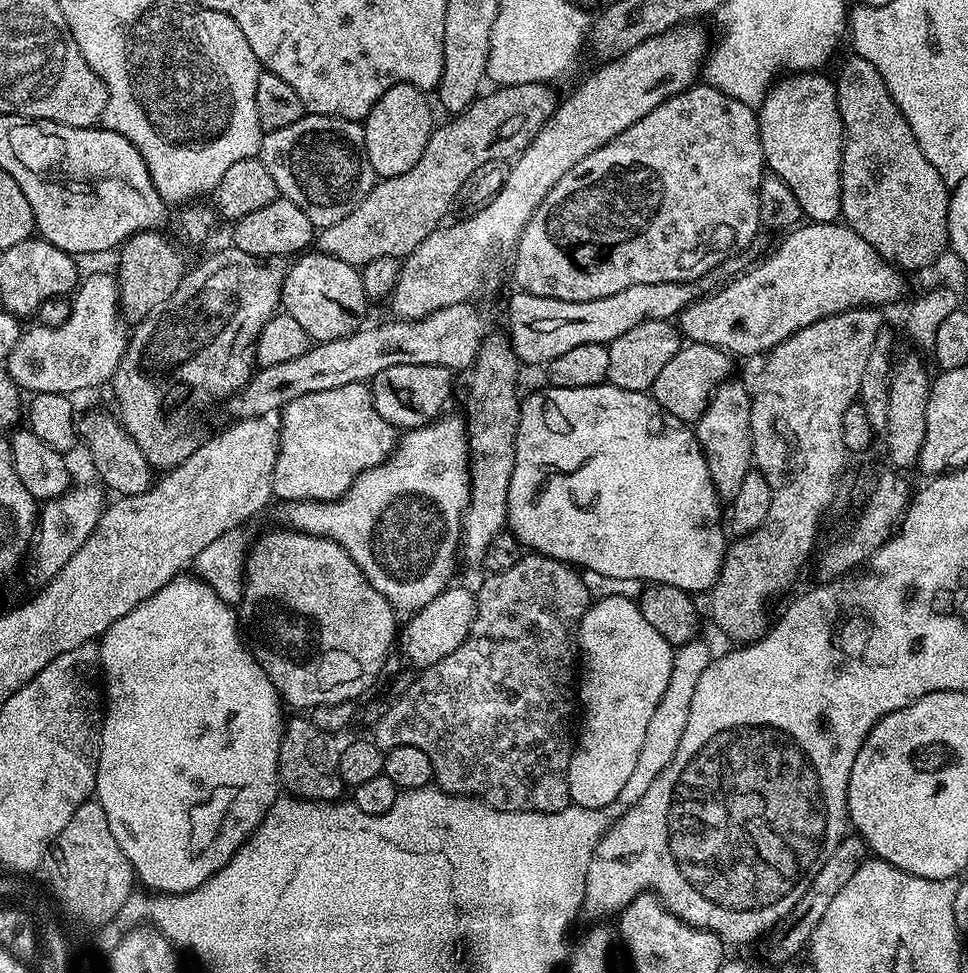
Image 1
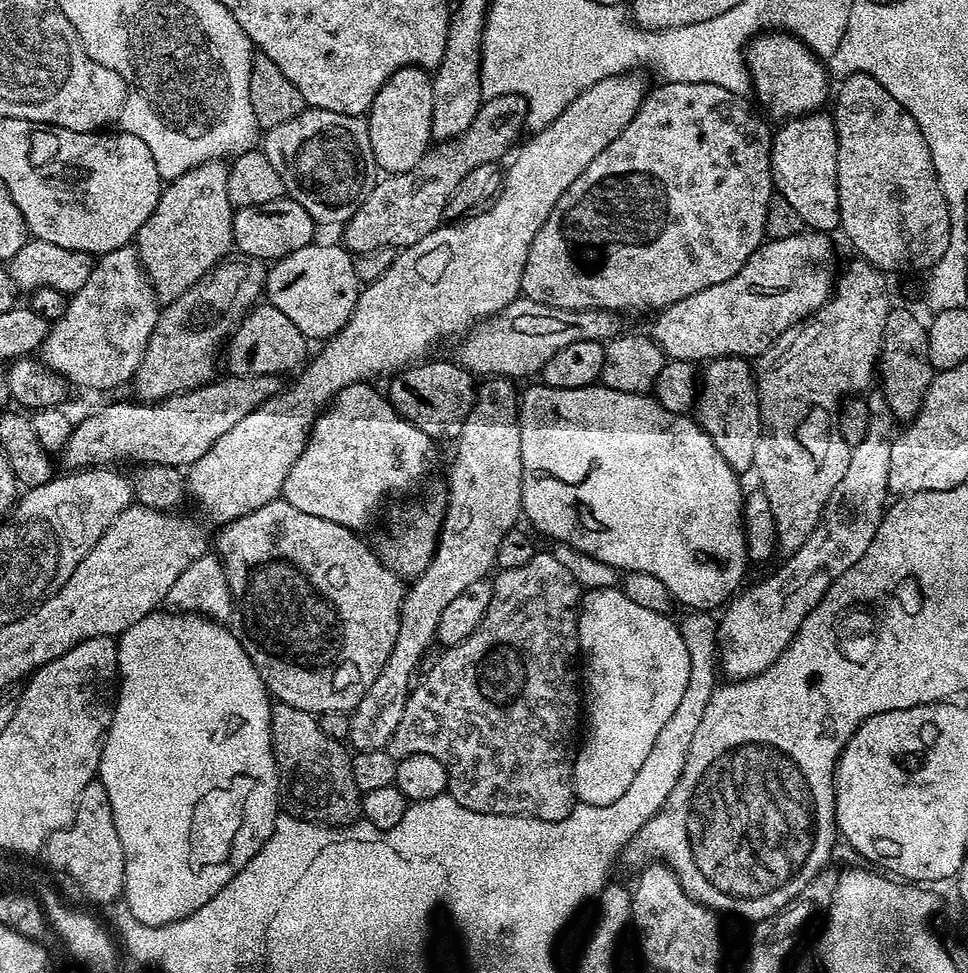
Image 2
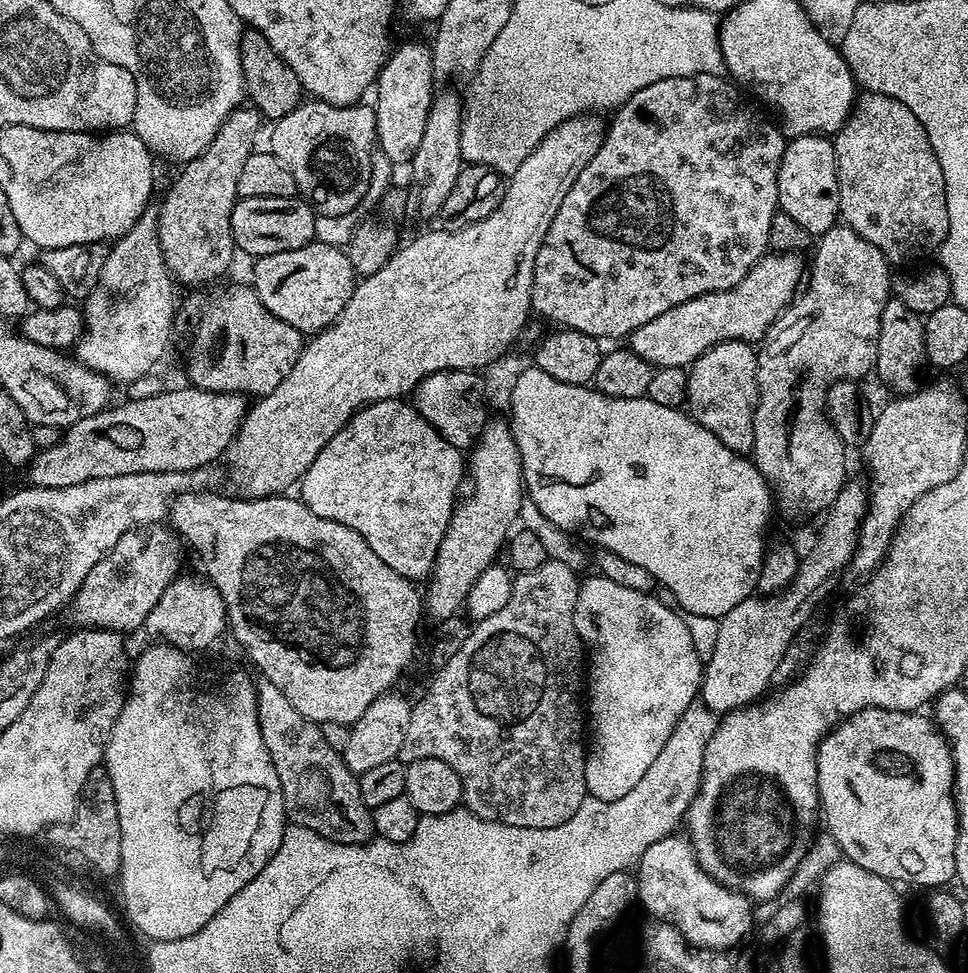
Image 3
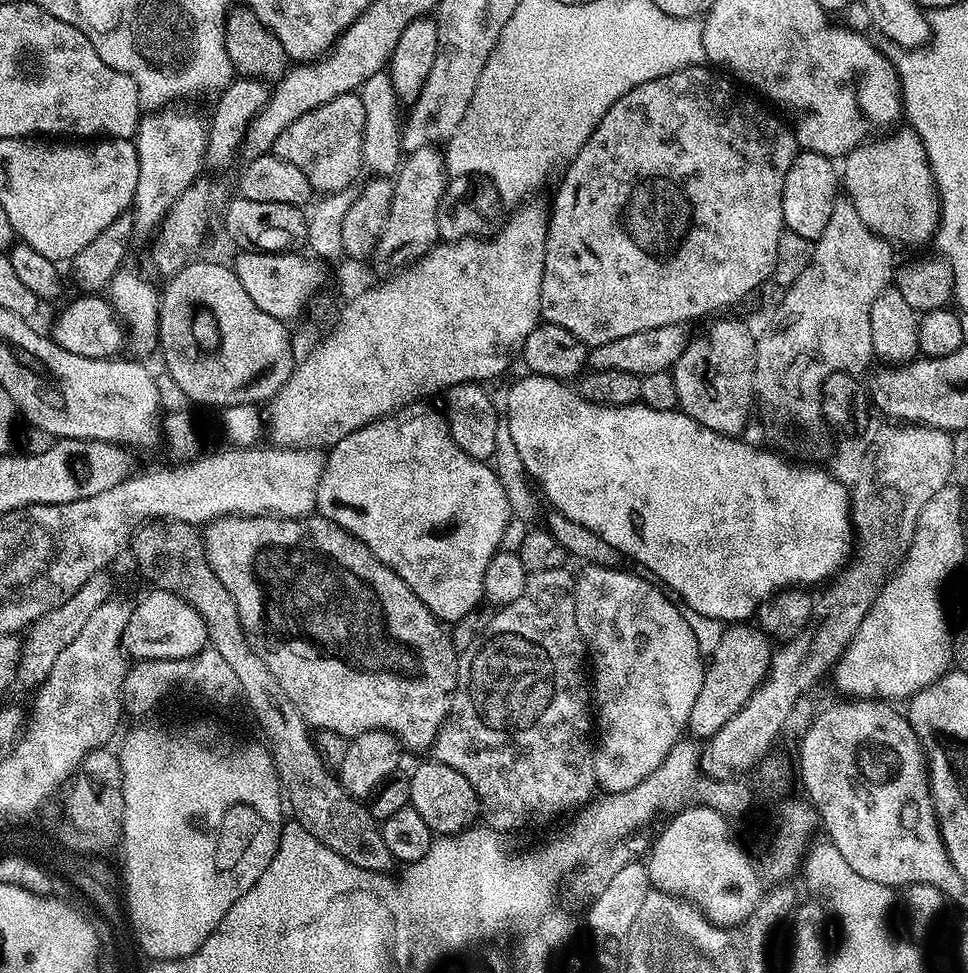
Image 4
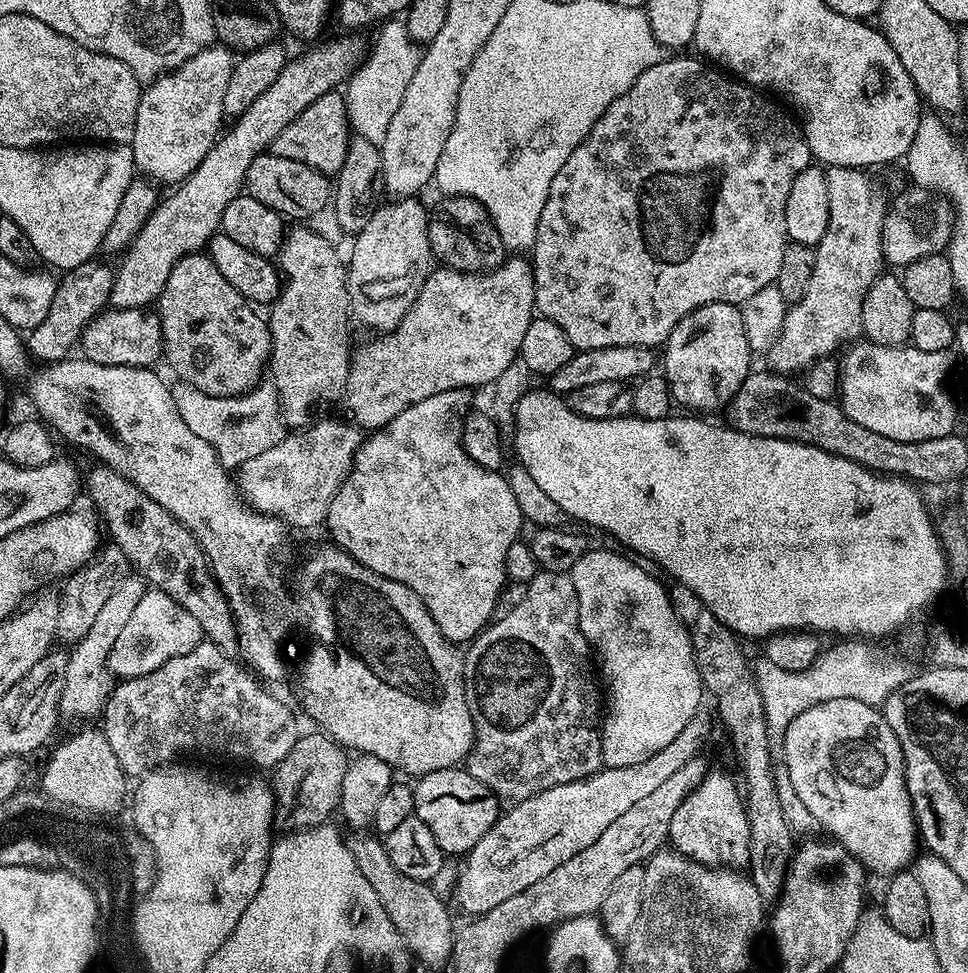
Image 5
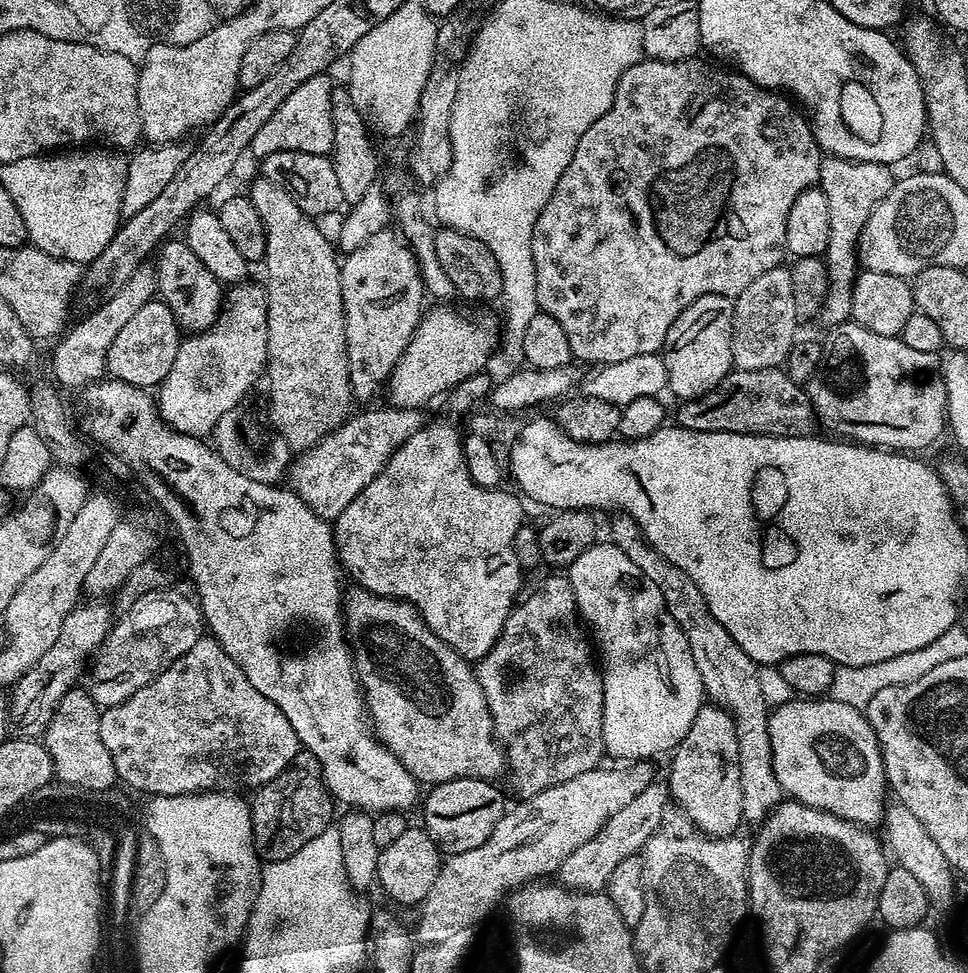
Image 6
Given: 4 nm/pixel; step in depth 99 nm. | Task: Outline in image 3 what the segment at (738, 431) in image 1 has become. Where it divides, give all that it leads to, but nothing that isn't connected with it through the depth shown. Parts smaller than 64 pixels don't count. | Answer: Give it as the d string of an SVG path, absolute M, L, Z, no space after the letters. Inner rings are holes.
M729 342L706 350L706 354L698 357L687 369L687 411L693 420L710 430L722 446L737 454L751 453L754 446L754 414L758 402L757 355L757 349L751 343Z

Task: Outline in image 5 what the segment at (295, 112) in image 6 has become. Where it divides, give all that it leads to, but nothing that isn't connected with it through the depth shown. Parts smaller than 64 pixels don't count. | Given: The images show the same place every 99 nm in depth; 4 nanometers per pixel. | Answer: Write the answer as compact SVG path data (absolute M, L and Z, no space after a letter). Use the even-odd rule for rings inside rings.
M337 90L322 94L318 102L310 102L278 138L274 138L271 155L282 158L294 158L298 162L306 162L314 170L325 174L339 172L342 162L346 162L346 150L350 139L350 127L347 114L345 93Z

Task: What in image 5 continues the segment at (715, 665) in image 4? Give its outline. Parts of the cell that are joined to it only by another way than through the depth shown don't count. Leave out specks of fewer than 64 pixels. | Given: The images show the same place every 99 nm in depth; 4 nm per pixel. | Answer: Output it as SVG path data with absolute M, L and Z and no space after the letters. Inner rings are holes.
M704 715L692 716L674 742L662 746L658 754L650 754L650 758L638 762L638 766L601 767L600 771L584 780L542 790L542 794L534 794L534 798L526 798L526 802L511 805L463 857L464 865L460 872L458 868L454 880L457 906L469 912L469 917L481 916L501 905L506 898L533 886L550 870L557 869L562 862L569 861L574 854L597 841L610 822L617 821L630 806L657 789L686 762L701 755L700 747L712 732L712 720Z

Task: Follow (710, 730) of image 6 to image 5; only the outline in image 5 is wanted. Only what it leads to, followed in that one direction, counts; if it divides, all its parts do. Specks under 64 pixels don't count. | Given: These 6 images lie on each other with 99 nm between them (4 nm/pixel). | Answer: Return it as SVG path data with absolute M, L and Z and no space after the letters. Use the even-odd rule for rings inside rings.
M708 774L681 802L670 821L668 840L686 859L706 867L740 870L749 863L750 828L741 789L728 776Z

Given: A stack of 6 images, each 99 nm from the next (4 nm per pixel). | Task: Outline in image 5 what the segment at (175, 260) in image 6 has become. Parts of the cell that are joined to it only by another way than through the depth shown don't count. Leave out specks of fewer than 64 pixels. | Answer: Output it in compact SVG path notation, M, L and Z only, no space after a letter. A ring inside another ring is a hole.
M203 251L190 253L170 270L170 278L158 301L164 339L163 359L168 359L169 366L181 381L206 395L240 396L248 393L265 375L272 355L272 335L267 319L255 311L259 312L246 297L234 290L234 286L230 286L230 282L226 282L226 278L222 278L222 274L218 274L218 266L214 266L211 256Z

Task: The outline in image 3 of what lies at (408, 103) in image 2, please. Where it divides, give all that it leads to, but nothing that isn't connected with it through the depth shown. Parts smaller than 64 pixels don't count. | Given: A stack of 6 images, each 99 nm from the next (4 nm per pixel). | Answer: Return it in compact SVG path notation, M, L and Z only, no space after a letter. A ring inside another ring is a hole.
M427 43L404 44L397 52L395 49L376 77L376 144L378 152L391 160L393 165L407 165L418 150L418 142L422 142L426 118L430 114L434 93L437 91L436 79L438 73L432 63L432 49Z

